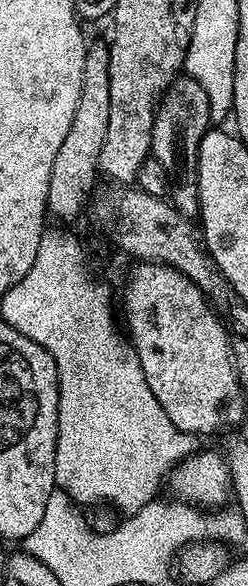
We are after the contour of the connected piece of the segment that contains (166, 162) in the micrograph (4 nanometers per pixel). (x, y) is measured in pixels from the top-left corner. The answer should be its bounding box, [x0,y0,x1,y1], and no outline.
[151,77,211,167]

